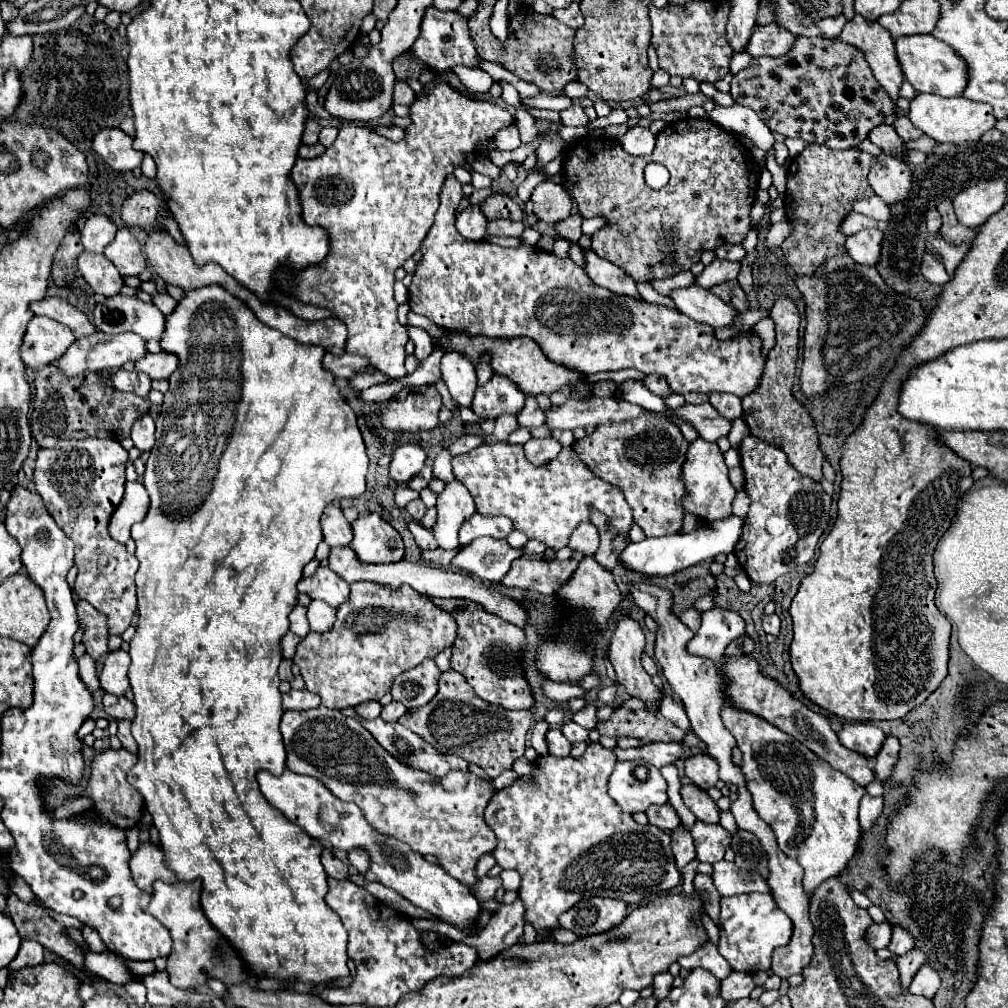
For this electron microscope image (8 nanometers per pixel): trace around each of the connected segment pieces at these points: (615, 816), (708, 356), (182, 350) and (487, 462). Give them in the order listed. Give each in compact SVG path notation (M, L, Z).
M589 742L581 758L557 758L553 754L537 756L533 772L499 790L485 808L485 822L497 836L497 846L491 854L503 870L519 872L519 898L525 904L525 922L529 922L543 940L549 940L549 934L559 928L559 916L583 898L605 896L627 904L639 904L681 882L671 854L669 834L651 824L637 824L633 816L623 812L607 794L607 778L615 762L615 752L603 748L599 742Z
M447 178L441 192L441 206L435 222L421 244L423 262L413 274L409 286L409 308L427 316L441 328L451 332L465 332L471 338L531 338L551 362L557 362L573 372L591 376L597 372L635 368L643 374L661 374L677 394L687 392L727 392L739 398L753 392L765 370L763 340L757 332L737 336L731 340L717 340L715 330L693 318L677 312L675 308L649 304L629 296L617 296L593 284L581 266L571 258L559 258L539 248L501 248L487 242L469 242L453 226L455 208L463 198L457 178Z
M205 286L205 288L199 288L199 290L189 290L183 294L183 298L177 302L175 310L167 316L165 320L165 334L161 336L161 350L163 352L169 352L169 354L175 354L179 358L179 366L177 370L169 376L169 390L165 394L165 400L161 404L161 412L157 416L157 442L149 454L149 460L147 460L147 470L145 470L145 480L143 480L143 486L147 488L149 496L151 496L151 506L149 506L149 512L145 516L143 522L135 524L131 528L131 538L135 540L137 544L137 560L139 560L139 570L137 570L137 600L139 600L139 622L137 622L137 632L135 636L131 638L131 668L129 668L129 682L131 682L131 688L133 688L133 694L135 694L135 706L137 706L137 716L133 720L133 738L137 740L139 744L139 762L137 766L131 768L129 772L129 784L135 786L141 796L145 798L145 806L149 810L149 814L153 816L153 824L157 826L159 830L159 840L161 840L161 846L163 846L163 852L165 852L165 862L167 866L175 872L175 875L179 881L192 881L196 878L201 878L203 880L203 892L201 892L201 904L203 904L203 910L209 918L209 922L223 934L227 936L233 946L237 946L237 950L241 952L243 960L247 962L249 970L257 976L267 976L267 978L279 978L279 980L285 980L285 978L297 978L301 982L315 982L315 984L323 984L327 980L337 980L339 976L349 976L349 968L347 968L347 930L339 918L337 912L333 912L327 904L325 904L325 894L327 894L327 874L323 870L323 864L321 864L321 850L323 846L311 838L309 834L305 834L297 824L289 822L277 808L269 806L267 798L261 794L259 790L259 784L255 780L255 774L257 770L269 770L271 774L281 774L285 770L285 746L283 746L283 738L281 738L281 732L279 732L279 720L283 716L283 708L281 708L281 692L279 692L279 676L277 676L277 668L279 668L279 662L281 662L281 638L285 636L285 632L289 630L289 614L291 610L297 606L297 582L301 580L303 576L303 568L305 564L309 564L313 558L315 558L315 550L319 546L319 542L323 540L323 534L321 534L321 528L319 528L319 518L323 514L323 508L333 502L333 500L341 500L341 498L357 498L365 492L365 474L367 474L367 464L369 464L369 458L367 458L367 452L365 452L365 444L363 444L363 438L361 438L361 432L359 432L359 426L357 426L357 416L353 412L353 408L347 404L347 400L339 394L339 388L335 386L335 376L329 374L329 370L325 370L325 366L321 366L321 358L325 356L325 348L323 346L311 346L311 344L299 344L297 340L291 340L287 336L283 336L281 332L261 324L253 310L247 308L245 302L241 302L239 298L235 298L233 294L229 294L225 288L221 286Z
M509 442L483 444L467 454L455 456L453 474L471 492L477 512L485 516L507 516L513 520L515 530L521 530L531 540L545 542L553 550L567 546L579 522L589 520L589 506L601 510L621 536L627 536L633 524L633 510L625 502L621 490L593 476L571 446L563 448L549 464L537 468L527 462L521 446Z

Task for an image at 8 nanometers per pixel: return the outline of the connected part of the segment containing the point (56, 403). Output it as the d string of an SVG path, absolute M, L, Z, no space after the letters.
M49 364L35 374L35 398L31 412L31 432L41 448L53 448L57 440L83 440L89 436L95 438L113 438L121 442L131 434L133 422L141 414L149 412L147 398L137 394L125 394L115 388L109 388L103 378L95 372L85 372L83 376L67 380L59 370Z

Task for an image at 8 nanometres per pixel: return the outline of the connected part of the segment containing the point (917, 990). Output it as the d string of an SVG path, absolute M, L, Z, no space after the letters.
M923 964L921 970L915 974L911 986L909 986L909 992L915 994L915 996L925 996L925 998L933 998L935 992L939 990L939 974L933 966L929 964Z

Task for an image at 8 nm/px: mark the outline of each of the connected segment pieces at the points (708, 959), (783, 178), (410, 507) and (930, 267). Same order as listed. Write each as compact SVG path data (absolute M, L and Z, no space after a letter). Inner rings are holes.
M707 940L703 946L699 946L693 954L679 958L677 962L681 964L681 968L687 968L687 970L705 968L705 970L709 970L711 974L715 974L721 980L727 978L733 972L729 962L717 952L717 948L715 948L715 944L711 944L711 940Z
M773 150L769 152L769 158L767 158L767 168L769 168L769 172L773 174L773 186L777 188L777 192L779 192L781 196L785 196L785 182L787 182L787 172L775 164Z
M417 498L417 500L413 500L413 502L409 502L407 506L405 506L405 510L407 510L407 514L415 520L415 522L421 522L421 518L423 518L423 514L425 514L425 504Z
M925 254L925 256L923 256L921 272L923 272L923 276L925 276L927 282L931 282L931 284L939 284L939 286L947 284L949 278L951 278L951 276L945 272L943 264L939 262L939 258L937 258L935 254Z

